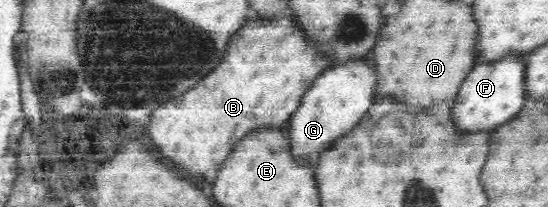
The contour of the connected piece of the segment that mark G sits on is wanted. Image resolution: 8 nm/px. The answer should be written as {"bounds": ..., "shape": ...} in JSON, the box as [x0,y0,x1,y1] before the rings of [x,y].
{"bounds":[285,56,377,161],"shape":[[[363,56],[361,59],[348,61],[347,64],[333,65],[325,70],[303,93],[301,106],[295,109],[285,127],[289,130],[290,155],[297,161],[315,159],[321,152],[331,148],[332,143],[344,136],[359,123],[359,120],[369,111],[373,105],[373,85],[377,85],[377,77],[373,77],[373,61]]]}

